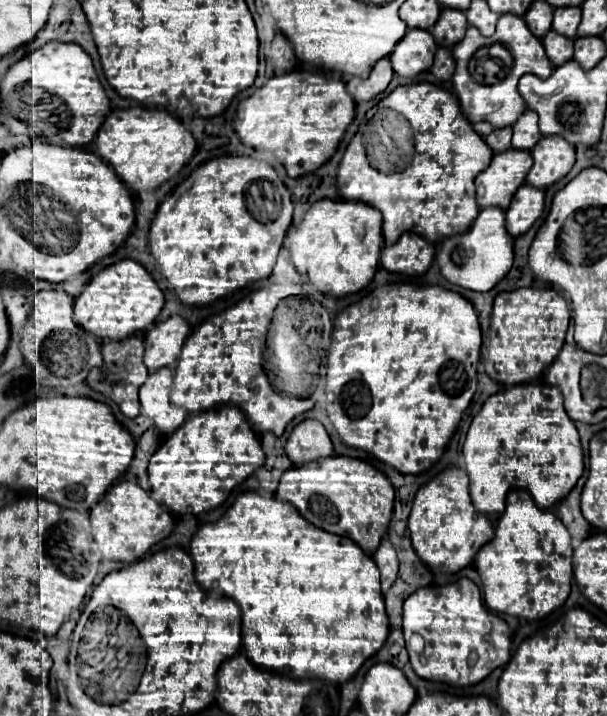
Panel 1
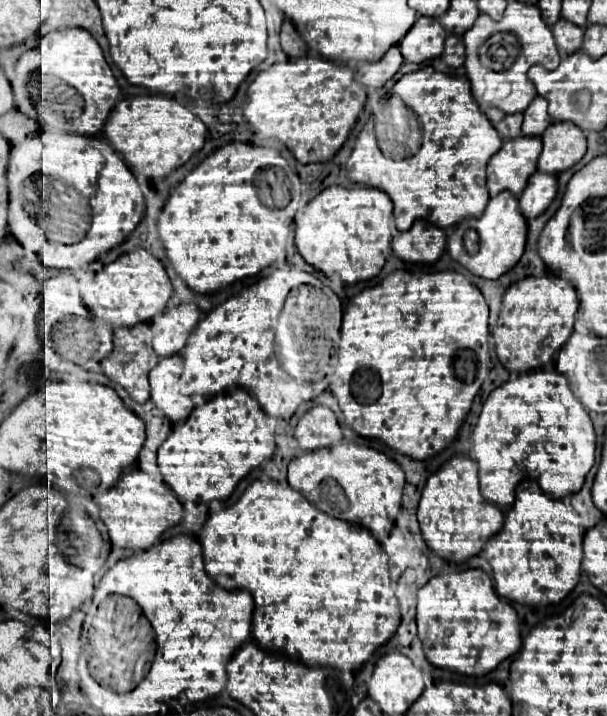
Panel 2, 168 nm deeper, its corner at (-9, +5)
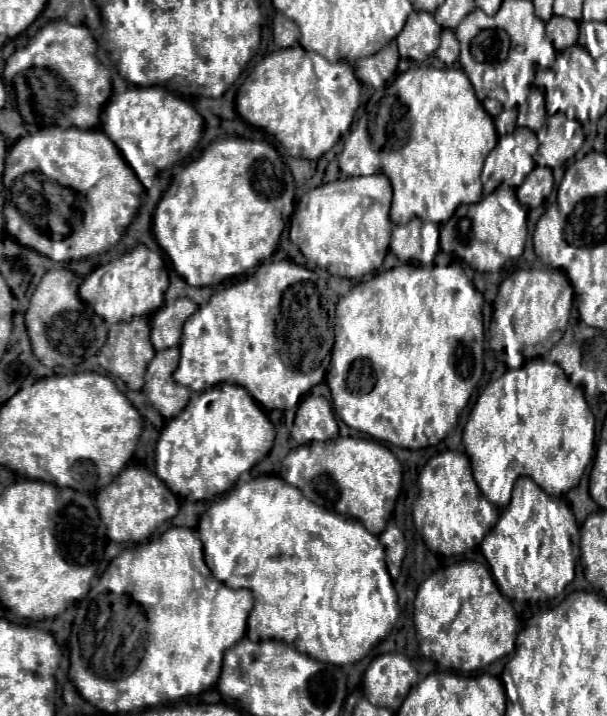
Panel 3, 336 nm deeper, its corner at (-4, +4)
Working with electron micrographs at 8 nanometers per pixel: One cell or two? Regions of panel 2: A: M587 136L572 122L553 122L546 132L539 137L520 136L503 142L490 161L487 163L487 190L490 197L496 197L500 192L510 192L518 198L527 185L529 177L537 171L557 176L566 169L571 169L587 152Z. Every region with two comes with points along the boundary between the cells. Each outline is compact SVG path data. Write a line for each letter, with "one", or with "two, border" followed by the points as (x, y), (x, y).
A: two, border (541, 138), (542, 146), (541, 153), (537, 157), (537, 169)

